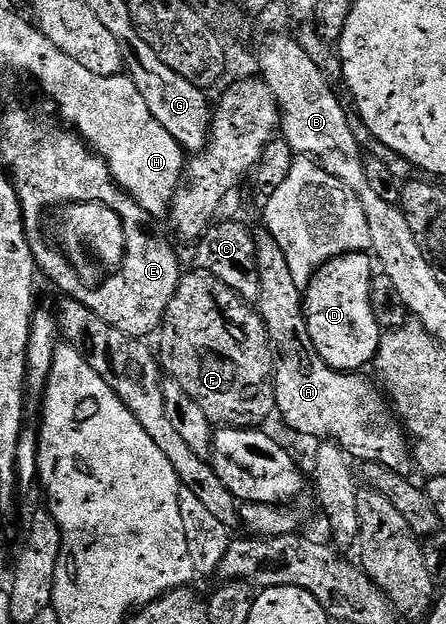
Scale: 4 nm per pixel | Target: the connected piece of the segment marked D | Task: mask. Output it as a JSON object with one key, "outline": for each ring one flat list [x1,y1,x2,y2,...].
{"outline":[[362,251,359,253,344,253,341,257,331,258,331,260,329,260,326,265,321,266,315,276,310,279,309,288,304,290,303,300,305,302,305,318,309,324,309,334,315,343,315,351,319,351,319,355,333,369,339,369,342,371,364,370,364,365,367,364,368,366,370,362,374,360,374,357,377,353,377,348,380,345,380,339,383,334,383,326,381,327,380,323,377,322,377,313,375,310,373,310,373,269,375,273,375,265,368,252]]}

